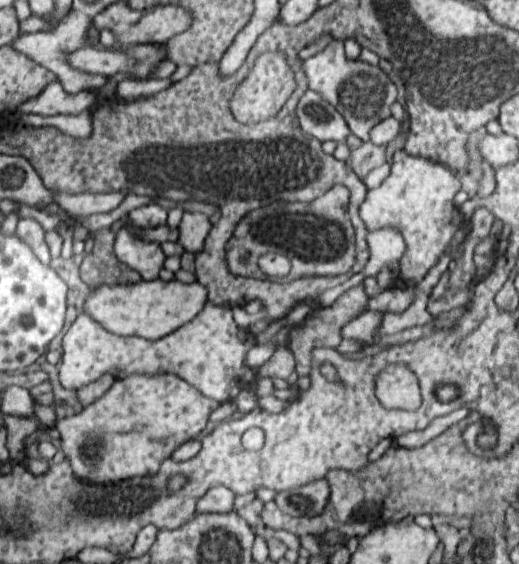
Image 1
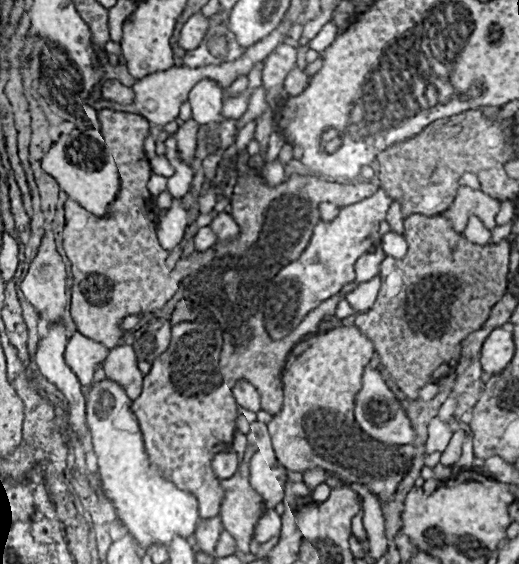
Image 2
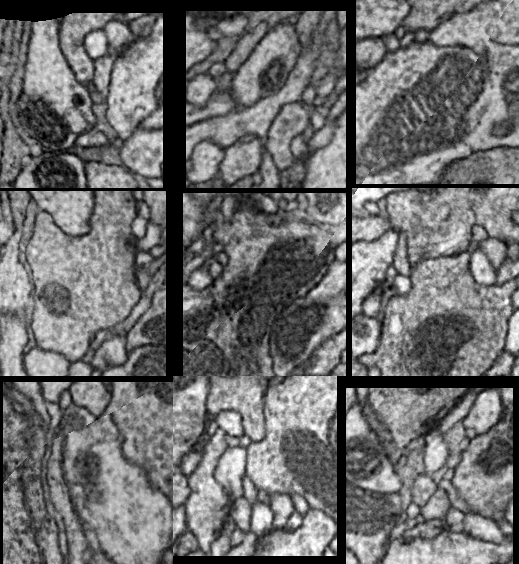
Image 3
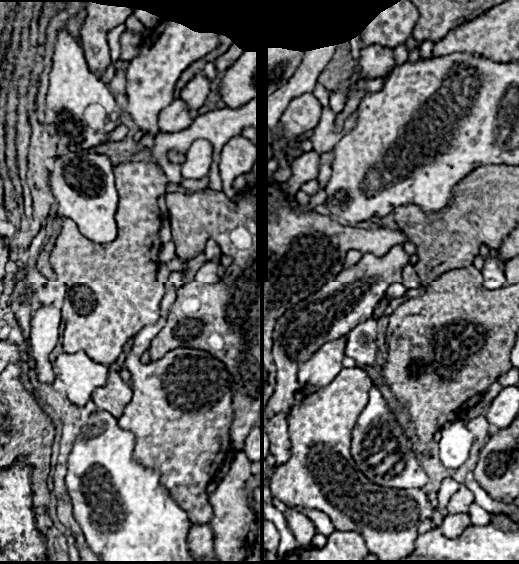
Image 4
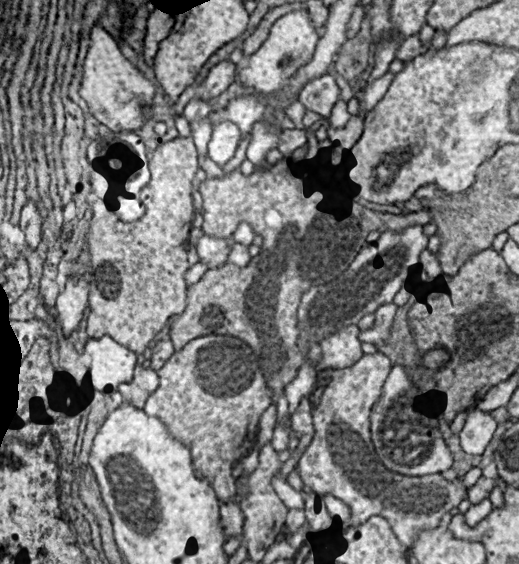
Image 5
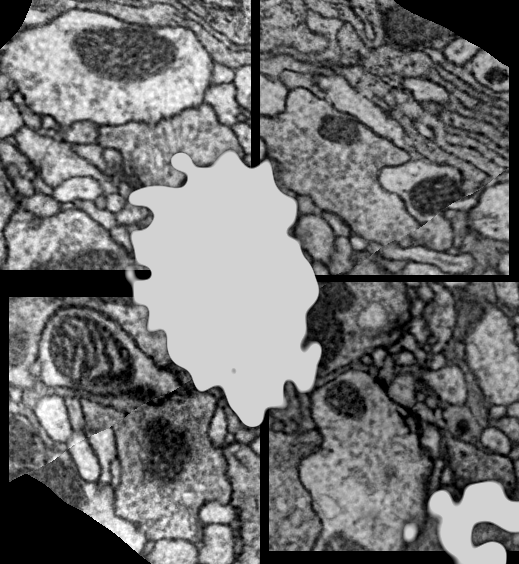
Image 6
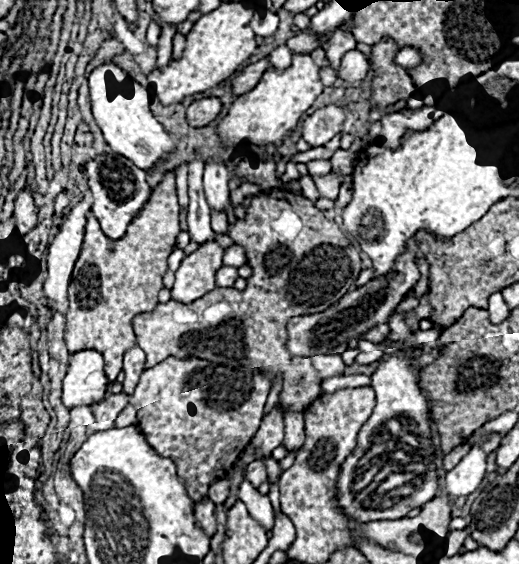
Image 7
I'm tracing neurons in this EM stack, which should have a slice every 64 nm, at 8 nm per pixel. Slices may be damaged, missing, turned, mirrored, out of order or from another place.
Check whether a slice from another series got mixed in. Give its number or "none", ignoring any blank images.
1

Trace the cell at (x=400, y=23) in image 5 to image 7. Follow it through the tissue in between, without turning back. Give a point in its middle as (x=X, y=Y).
(x=408, y=58)

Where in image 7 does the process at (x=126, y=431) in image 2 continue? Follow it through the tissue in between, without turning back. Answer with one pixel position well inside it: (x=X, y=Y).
(x=147, y=554)

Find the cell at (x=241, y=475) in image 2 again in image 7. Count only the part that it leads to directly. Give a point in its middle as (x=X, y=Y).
(x=246, y=540)

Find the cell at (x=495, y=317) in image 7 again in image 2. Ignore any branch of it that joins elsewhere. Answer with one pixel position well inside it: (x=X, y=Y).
(x=475, y=231)

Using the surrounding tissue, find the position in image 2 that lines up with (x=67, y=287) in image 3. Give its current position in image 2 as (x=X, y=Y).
(x=107, y=274)

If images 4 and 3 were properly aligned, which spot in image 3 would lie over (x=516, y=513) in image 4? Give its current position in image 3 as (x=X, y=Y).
(x=497, y=519)

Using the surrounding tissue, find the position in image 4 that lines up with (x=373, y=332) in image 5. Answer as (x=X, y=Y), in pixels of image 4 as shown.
(x=353, y=345)

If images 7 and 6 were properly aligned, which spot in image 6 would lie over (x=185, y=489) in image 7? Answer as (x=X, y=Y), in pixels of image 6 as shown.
(x=121, y=130)

